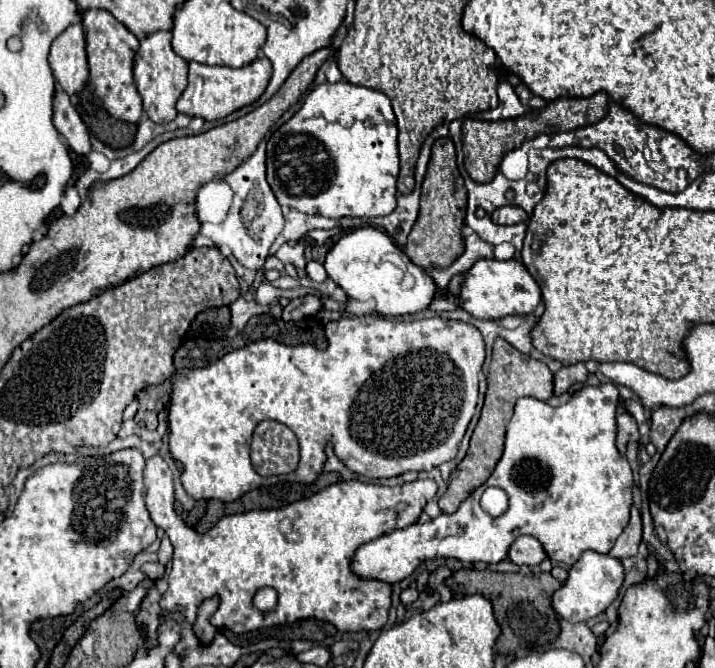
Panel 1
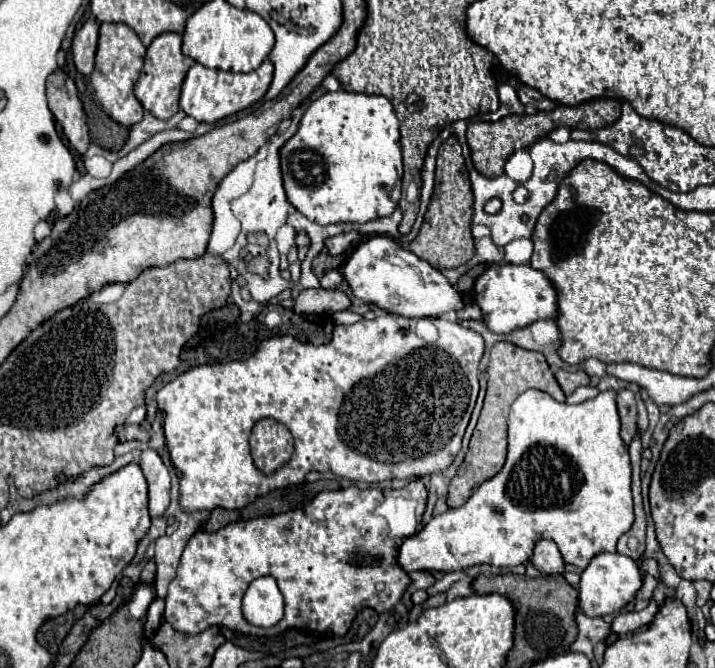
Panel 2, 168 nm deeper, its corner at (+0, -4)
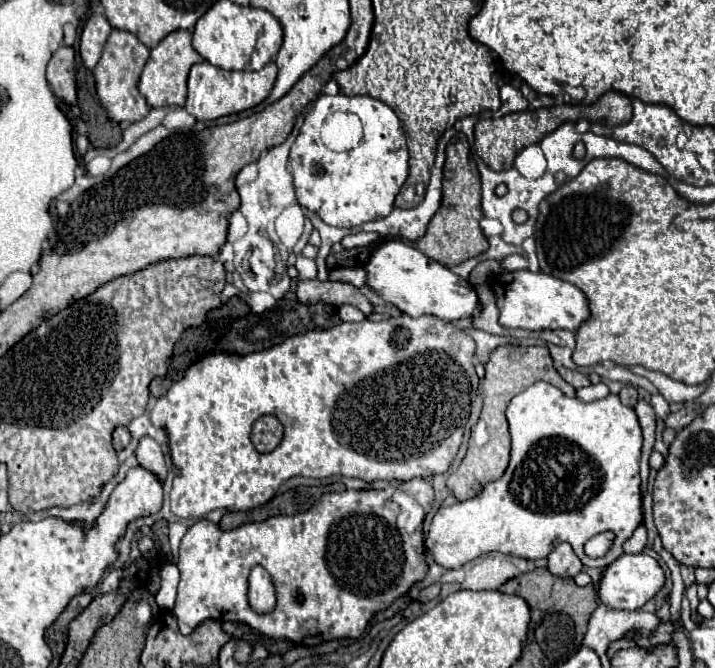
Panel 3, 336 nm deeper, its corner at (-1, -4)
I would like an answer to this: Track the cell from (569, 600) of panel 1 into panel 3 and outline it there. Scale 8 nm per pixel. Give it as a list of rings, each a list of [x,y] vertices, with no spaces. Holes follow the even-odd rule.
[[[621,554],[603,572],[599,596],[611,608],[639,610],[643,604],[647,604],[663,588],[663,584],[665,584],[665,572],[655,558],[651,558],[647,554],[637,554],[637,556],[635,554]]]

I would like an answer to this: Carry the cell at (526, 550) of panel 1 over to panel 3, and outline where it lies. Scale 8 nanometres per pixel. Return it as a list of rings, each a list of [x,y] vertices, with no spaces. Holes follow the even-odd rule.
[[[561,542],[555,546],[555,550],[547,556],[549,564],[549,572],[555,576],[563,576],[563,578],[573,578],[581,572],[583,564],[579,560],[579,556],[575,556],[573,548],[567,542]]]

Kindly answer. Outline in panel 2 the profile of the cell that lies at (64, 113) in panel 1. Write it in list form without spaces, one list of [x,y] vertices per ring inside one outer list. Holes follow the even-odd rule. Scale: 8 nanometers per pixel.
[[[56,70],[48,78],[48,106],[54,114],[54,120],[62,126],[62,132],[68,138],[70,146],[76,152],[84,154],[90,144],[84,108],[74,82],[62,70]]]

